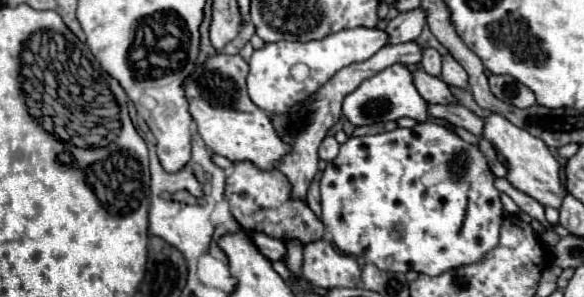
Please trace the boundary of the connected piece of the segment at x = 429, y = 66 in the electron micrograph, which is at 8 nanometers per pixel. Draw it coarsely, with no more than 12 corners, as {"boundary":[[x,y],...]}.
{"boundary":[[433,48],[423,50],[421,66],[427,74],[439,76],[441,54]]}

